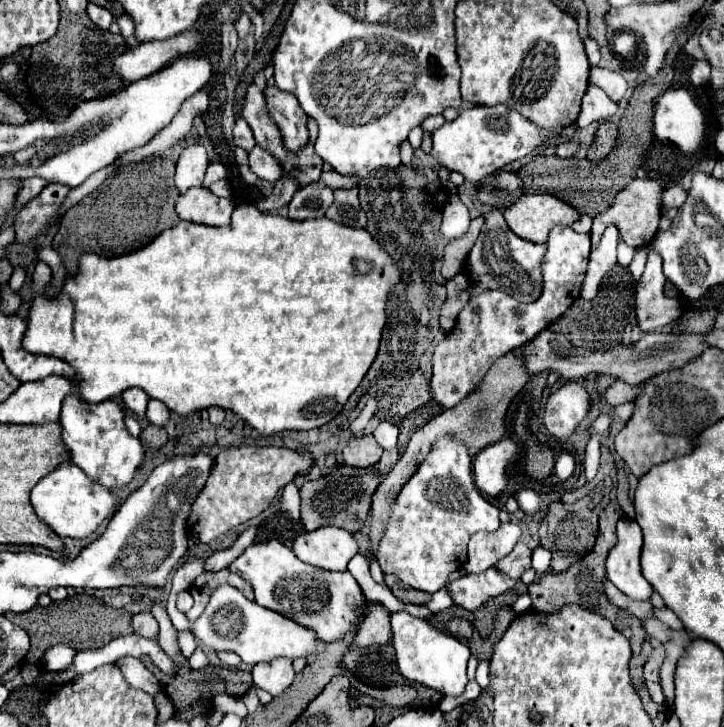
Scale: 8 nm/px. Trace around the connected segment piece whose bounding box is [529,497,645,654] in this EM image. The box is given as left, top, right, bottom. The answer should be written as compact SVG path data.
M611 501L605 510L599 512L599 534L597 534L597 542L593 546L593 550L581 558L579 562L571 564L565 572L559 572L559 574L543 574L537 582L533 582L529 586L529 596L533 600L533 608L537 612L555 612L557 608L565 606L565 604L579 604L581 608L587 608L591 612L597 612L601 616L607 616L613 626L625 634L629 640L631 640L631 648L633 648L633 654L639 654L641 652L641 644L645 642L645 630L643 630L643 622L633 618L633 614L617 608L615 604L609 602L607 594L603 594L603 582L607 580L605 576L605 558L607 558L607 552L609 548L617 542L617 536L615 536L615 524L617 520L623 518L623 510L619 508L617 502Z

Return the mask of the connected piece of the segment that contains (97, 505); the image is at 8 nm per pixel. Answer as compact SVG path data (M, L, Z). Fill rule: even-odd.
M65 460L57 466L57 470L37 482L31 490L31 504L37 518L61 538L87 538L107 516L115 512L115 496L101 484L91 482L71 460Z

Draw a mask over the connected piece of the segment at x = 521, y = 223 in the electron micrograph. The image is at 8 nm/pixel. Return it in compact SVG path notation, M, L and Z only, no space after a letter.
M523 194L505 210L505 220L519 238L543 244L553 226L571 226L579 212L551 194Z

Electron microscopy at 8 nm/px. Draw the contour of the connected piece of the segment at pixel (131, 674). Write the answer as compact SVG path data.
M121 658L117 662L117 666L123 672L123 676L129 686L139 688L144 692L149 692L149 694L157 694L157 680L155 680L155 676L149 681L147 668L139 660L135 660L135 658Z

